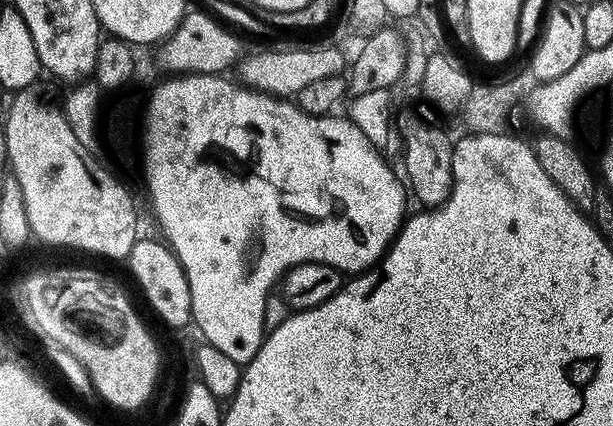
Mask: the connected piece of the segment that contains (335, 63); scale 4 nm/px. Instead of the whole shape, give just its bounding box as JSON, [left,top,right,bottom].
[238,43,345,99]

